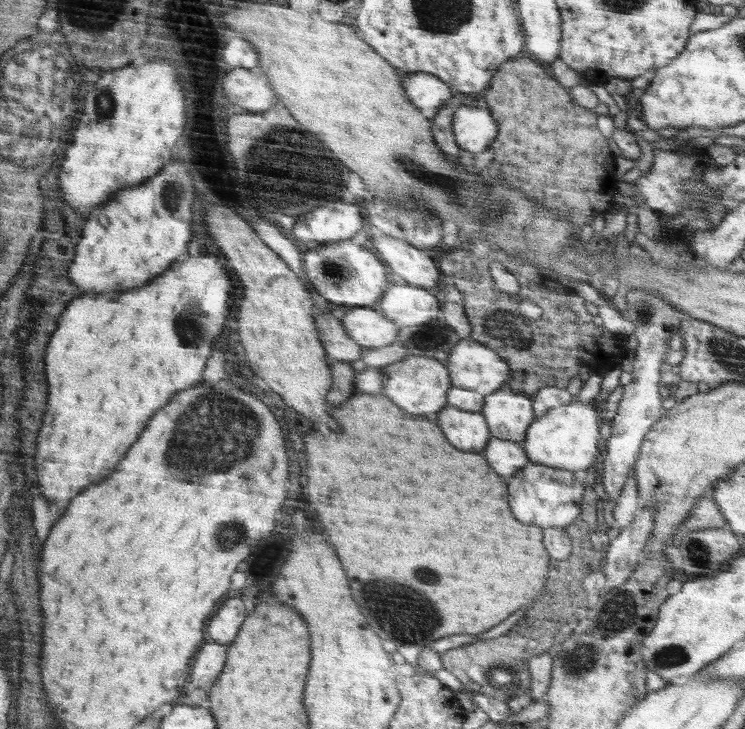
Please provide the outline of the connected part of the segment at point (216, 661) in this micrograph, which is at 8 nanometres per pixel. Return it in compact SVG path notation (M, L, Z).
M209 640L206 646L202 646L194 660L192 668L192 684L196 684L198 689L210 688L222 672L226 662L226 646Z

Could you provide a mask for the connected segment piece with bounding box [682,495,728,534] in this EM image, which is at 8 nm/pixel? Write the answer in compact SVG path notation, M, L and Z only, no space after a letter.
M711 495L698 497L698 502L694 503L694 510L682 521L684 530L706 530L708 528L720 528L728 524L726 518L722 516L721 509Z

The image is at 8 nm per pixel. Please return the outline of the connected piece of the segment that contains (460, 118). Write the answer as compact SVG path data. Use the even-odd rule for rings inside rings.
M482 102L464 104L454 114L452 133L460 149L478 155L498 135L498 123Z

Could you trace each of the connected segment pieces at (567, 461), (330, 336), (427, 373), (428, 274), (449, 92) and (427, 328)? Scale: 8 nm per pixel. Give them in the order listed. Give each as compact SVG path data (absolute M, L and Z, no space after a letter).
M570 402L549 410L544 416L536 418L526 432L526 439L521 443L530 463L550 465L554 468L566 468L570 471L582 470L588 474L588 466L598 456L600 440L600 414L588 402Z
M320 314L318 316L318 328L323 344L325 345L326 356L330 360L336 359L346 361L358 360L366 348L358 345L352 337L347 334L341 320L334 318L330 314Z
M408 356L402 358L400 362L380 368L380 373L384 374L384 388L382 381L383 396L394 400L394 404L400 408L406 408L408 412L414 414L432 414L432 412L442 411L448 405L448 393L453 388L452 380L450 380L449 368L437 359L428 356Z
M380 234L382 236L372 240L372 248L399 275L400 280L430 291L440 284L440 270L425 250L418 250L405 240Z
M422 73L407 74L404 88L408 99L421 108L440 108L446 102L459 99L454 90L441 78Z
M439 317L417 328L419 331L412 333L412 343L418 343L418 348L451 348L453 344L460 341L460 335L456 333L455 327L447 325Z

